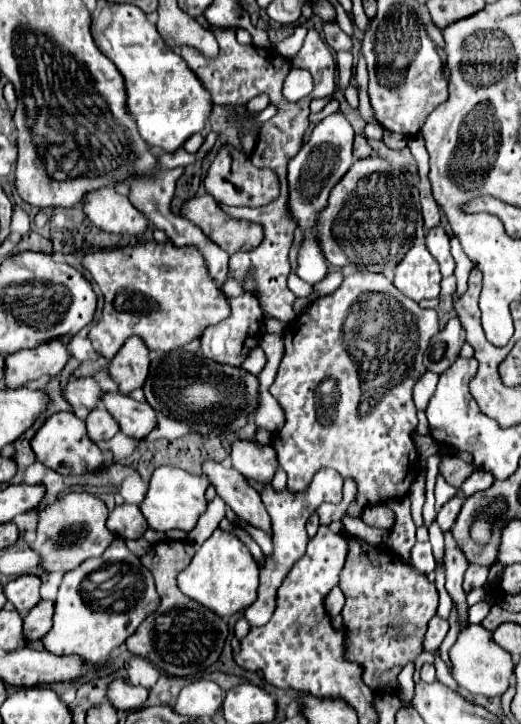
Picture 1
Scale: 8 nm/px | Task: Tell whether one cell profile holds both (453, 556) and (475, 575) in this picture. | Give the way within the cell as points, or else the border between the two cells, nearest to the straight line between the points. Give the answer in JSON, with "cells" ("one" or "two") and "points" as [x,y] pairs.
{"cells":"two","points":[[467,594],[466,591],[463,589],[462,584],[465,572],[467,571],[469,564]]}

